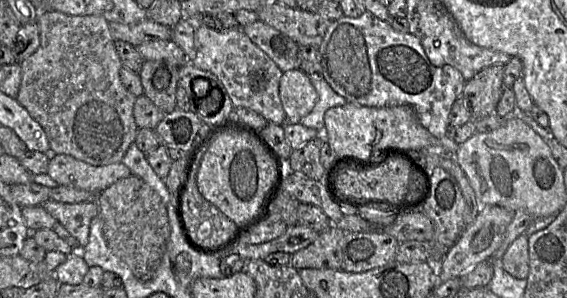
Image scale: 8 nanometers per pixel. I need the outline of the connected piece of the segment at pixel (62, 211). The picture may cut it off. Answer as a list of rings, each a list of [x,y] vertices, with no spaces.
[[[96,199],[81,203],[48,200],[41,205],[76,239],[80,252],[88,243],[91,221],[99,212]]]

